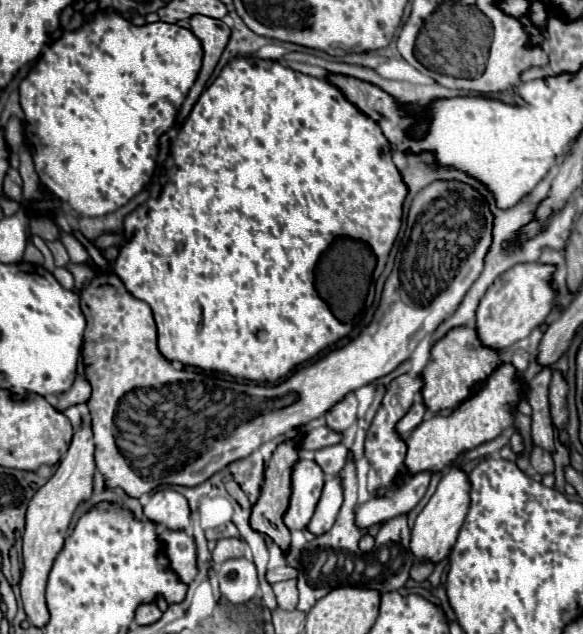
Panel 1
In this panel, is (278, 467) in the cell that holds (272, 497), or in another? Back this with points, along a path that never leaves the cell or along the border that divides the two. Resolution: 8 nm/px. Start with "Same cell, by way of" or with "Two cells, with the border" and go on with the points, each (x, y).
Same cell, by way of (277, 482)

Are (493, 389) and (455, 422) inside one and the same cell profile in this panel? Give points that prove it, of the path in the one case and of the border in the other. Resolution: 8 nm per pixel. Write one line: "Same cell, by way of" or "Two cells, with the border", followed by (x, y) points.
Same cell, by way of (477, 408)

